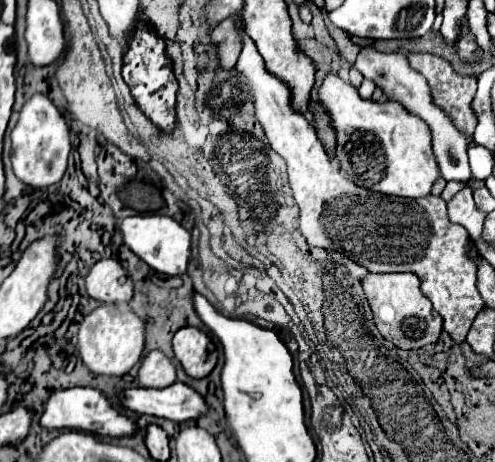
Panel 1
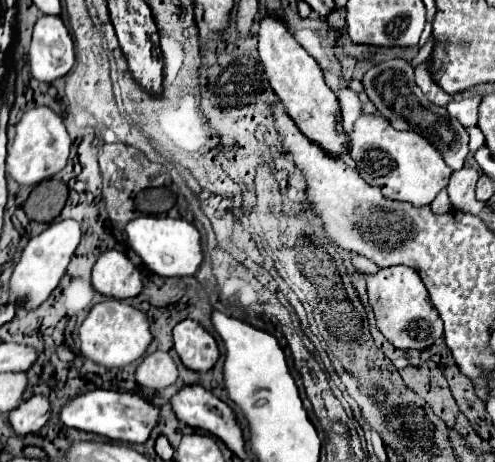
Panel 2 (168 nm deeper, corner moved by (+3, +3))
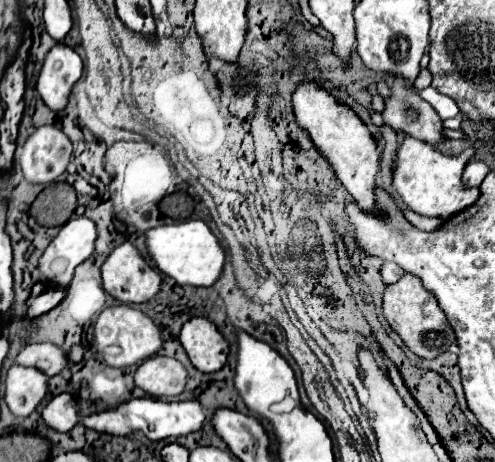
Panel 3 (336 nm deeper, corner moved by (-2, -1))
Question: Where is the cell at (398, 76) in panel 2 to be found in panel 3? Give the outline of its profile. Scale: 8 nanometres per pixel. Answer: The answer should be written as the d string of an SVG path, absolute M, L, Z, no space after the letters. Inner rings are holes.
M402 78L394 80L392 96L386 100L382 116L392 130L402 130L422 142L440 144L446 140L442 136L442 120L436 110L430 108L414 90L406 88Z

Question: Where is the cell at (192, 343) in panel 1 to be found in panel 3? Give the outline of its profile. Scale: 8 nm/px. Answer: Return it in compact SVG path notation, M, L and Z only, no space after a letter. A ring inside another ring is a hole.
M208 318L188 320L180 332L180 342L200 372L216 372L226 364L228 340Z

